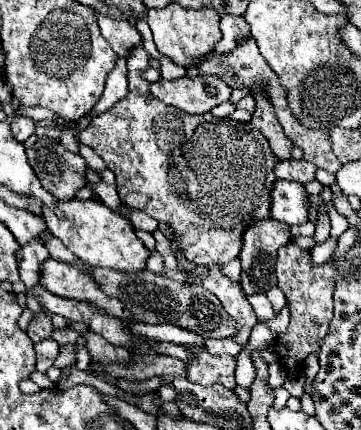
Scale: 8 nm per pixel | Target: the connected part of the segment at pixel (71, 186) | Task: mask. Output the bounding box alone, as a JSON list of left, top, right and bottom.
[26,136,86,200]

